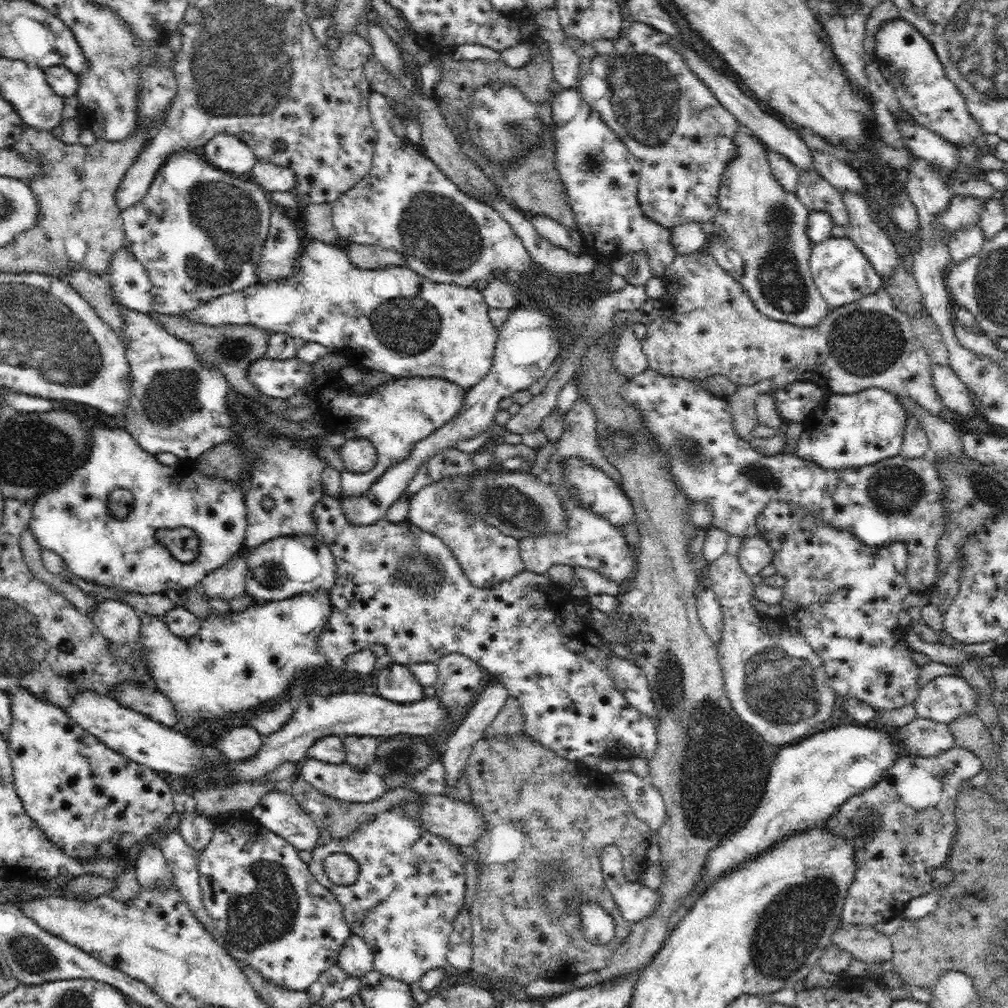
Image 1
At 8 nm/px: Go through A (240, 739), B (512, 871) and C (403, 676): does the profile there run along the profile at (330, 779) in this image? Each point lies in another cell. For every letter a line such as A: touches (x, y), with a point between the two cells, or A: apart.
A: apart
B: apart
C: apart

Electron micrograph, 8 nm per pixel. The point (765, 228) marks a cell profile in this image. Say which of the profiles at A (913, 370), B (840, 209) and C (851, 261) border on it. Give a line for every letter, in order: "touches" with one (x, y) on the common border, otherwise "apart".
A: touches (761, 312)
B: touches (801, 201)
C: touches (814, 281)

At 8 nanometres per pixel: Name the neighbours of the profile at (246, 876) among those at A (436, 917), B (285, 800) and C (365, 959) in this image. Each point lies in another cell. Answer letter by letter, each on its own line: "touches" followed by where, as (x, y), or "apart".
A: touches (334, 894)
B: touches (281, 836)
C: touches (341, 947)

